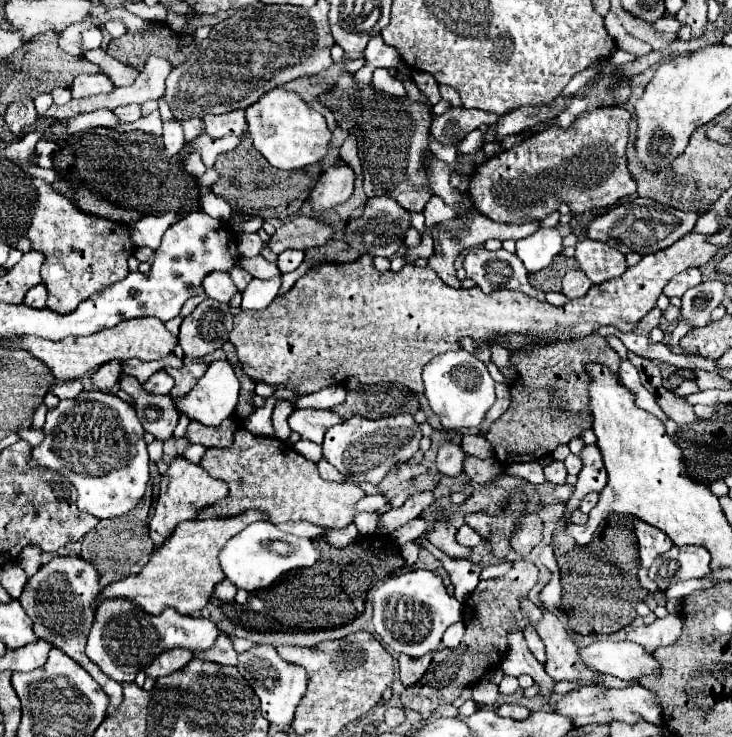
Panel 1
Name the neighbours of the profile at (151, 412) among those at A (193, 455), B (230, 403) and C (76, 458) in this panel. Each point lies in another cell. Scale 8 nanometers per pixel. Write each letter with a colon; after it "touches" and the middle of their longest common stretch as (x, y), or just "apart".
A: apart
B: touches (176, 407)
C: touches (138, 419)

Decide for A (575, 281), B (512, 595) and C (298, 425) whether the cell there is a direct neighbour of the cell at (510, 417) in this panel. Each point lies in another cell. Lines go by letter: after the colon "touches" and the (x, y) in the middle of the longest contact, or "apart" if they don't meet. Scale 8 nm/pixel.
A: apart
B: apart
C: apart

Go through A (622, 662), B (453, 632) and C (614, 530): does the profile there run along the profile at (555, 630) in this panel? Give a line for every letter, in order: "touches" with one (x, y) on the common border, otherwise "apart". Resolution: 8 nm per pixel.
A: touches (586, 663)
B: apart
C: touches (568, 628)

